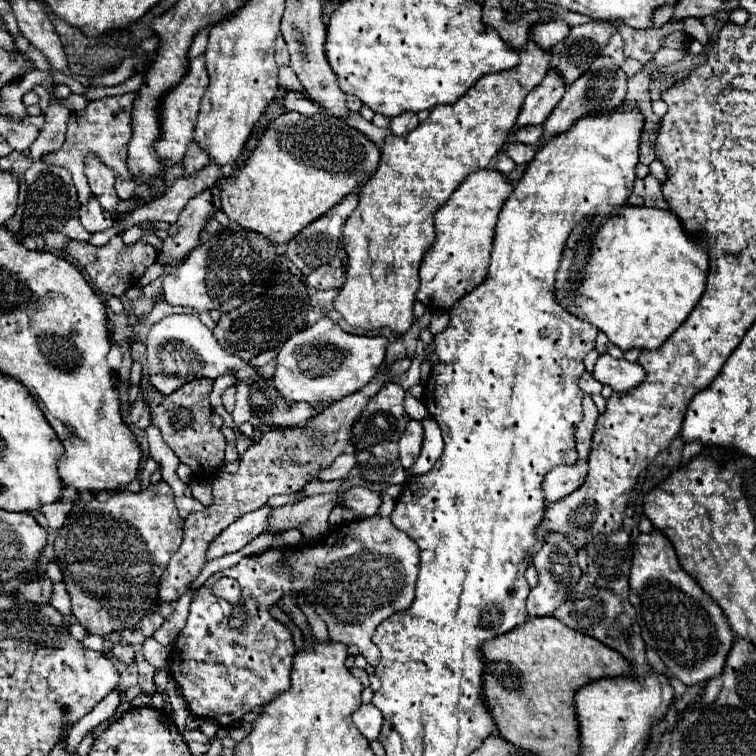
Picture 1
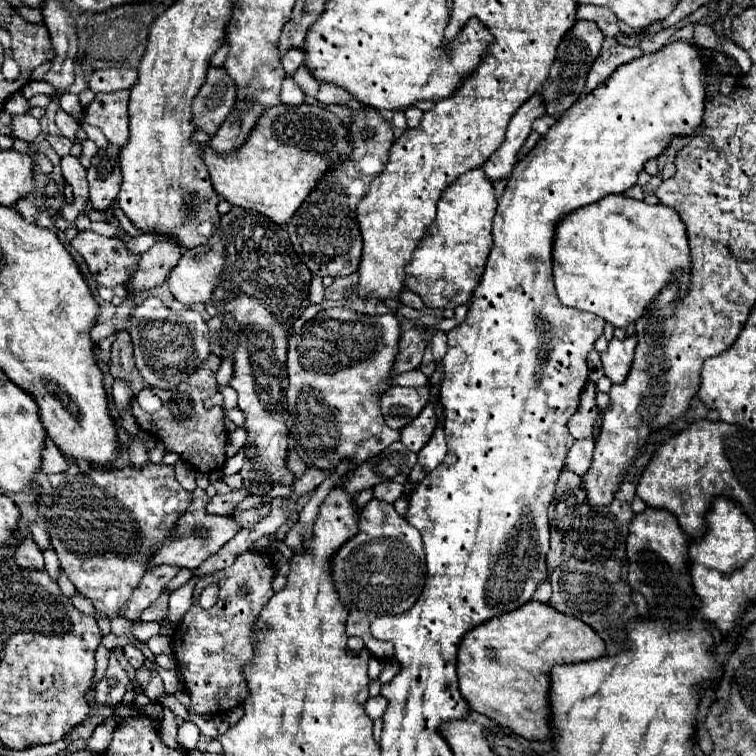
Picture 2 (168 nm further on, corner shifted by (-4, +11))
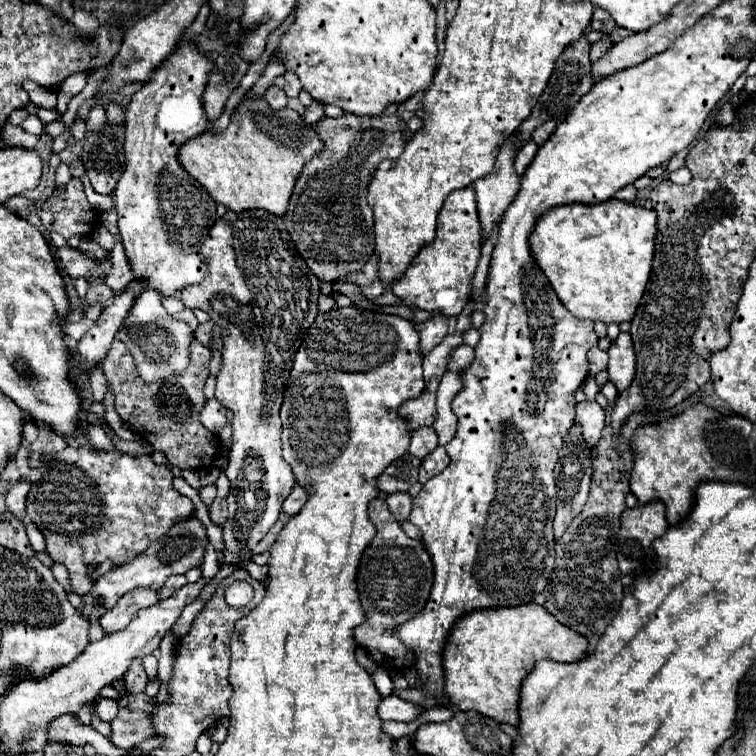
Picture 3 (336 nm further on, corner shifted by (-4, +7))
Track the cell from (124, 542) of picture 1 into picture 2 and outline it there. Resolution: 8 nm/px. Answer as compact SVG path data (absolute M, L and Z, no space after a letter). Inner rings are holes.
M70 460L70 468L66 474L54 474L54 476L48 476L46 484L42 486L40 490L40 500L38 500L38 508L40 508L40 514L48 520L48 534L50 534L50 540L52 540L52 548L56 550L60 562L62 562L62 568L68 576L68 580L76 586L78 594L86 596L92 600L94 608L98 614L106 616L106 618L116 618L118 614L122 614L126 602L130 600L134 588L138 588L138 582L142 580L142 576L148 572L150 568L150 558L162 548L160 544L164 544L164 540L176 530L176 522L180 520L180 516L186 512L188 504L190 504L190 492L186 492L178 480L174 478L174 468L168 466L168 464L148 464L144 468L124 468L124 470L104 470L104 468L98 468L98 466L92 466L92 464L86 464L86 460Z

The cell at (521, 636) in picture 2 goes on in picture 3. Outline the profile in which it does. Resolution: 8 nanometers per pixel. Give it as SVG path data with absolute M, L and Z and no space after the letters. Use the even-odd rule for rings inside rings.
M538 604L512 608L482 608L454 622L444 644L444 688L448 702L458 710L476 710L496 722L518 724L518 694L526 674L538 660L580 660L588 644Z

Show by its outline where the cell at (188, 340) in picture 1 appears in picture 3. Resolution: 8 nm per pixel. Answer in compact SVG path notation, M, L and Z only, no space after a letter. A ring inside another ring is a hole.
M144 290L138 296L138 300L130 308L128 316L124 318L118 338L132 352L136 368L144 380L162 380L168 376L168 372L182 372L188 364L190 340L194 340L190 326L186 322L172 318L164 310L162 298L154 290Z

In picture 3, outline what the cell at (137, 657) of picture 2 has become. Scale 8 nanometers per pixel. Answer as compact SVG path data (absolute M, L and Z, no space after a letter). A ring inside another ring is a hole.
M134 660L132 662L132 666L126 670L126 674L124 674L124 682L126 682L126 690L130 692L130 694L138 694L138 692L144 692L144 688L146 688L146 684L148 684L148 676L146 676L146 672L144 672L144 668L142 668L142 660Z

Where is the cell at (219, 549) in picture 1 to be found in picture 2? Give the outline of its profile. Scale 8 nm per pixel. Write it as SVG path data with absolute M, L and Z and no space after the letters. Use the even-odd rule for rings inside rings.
M196 488L192 492L192 502L186 510L186 514L182 516L182 520L178 520L178 528L174 532L174 536L166 538L166 544L162 544L162 550L158 550L152 556L152 566L160 566L160 564L174 564L180 568L198 568L208 556L212 556L214 552L218 552L222 548L222 544L226 544L230 538L234 538L240 530L240 524L234 516L210 516L206 514L206 500L204 500L206 492Z

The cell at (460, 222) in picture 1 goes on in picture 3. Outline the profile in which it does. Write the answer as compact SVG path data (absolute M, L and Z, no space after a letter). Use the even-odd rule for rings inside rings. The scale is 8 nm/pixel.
M462 188L458 192L452 192L438 216L438 228L436 228L436 240L428 246L424 246L418 256L410 262L408 270L404 272L402 278L398 278L392 284L392 292L404 300L410 302L416 308L422 310L438 310L434 296L440 288L456 288L458 290L458 302L452 308L442 308L438 312L446 312L446 316L458 316L462 312L468 294L472 292L472 278L478 266L480 258L480 220L478 220L478 210L476 210L476 196L474 188Z

